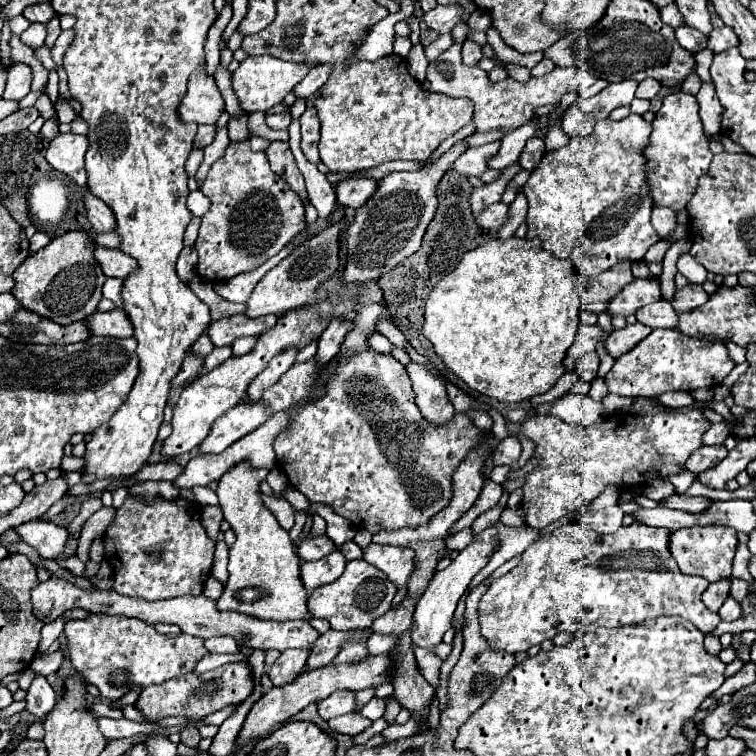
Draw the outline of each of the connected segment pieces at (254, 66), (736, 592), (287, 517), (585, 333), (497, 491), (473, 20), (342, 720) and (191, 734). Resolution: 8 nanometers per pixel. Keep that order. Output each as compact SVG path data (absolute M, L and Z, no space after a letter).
M261 55L261 57L247 57L239 69L233 73L233 91L241 101L241 107L247 113L253 111L269 111L271 107L279 105L287 93L293 91L297 83L311 71L309 63L293 63L293 61L283 61L271 55Z
M732 577L730 578L731 587L729 595L736 601L741 602L750 592L746 592L746 581Z
M260 493L263 503L275 515L283 529L289 531L295 523L295 509L284 498L275 498Z
M593 325L593 327L581 327L579 333L577 333L577 339L575 339L573 345L569 347L567 357L565 357L565 361L563 361L565 371L575 369L579 357L581 357L583 353L587 353L587 351L593 351L593 349L595 349L595 343L601 339L601 335L603 335L603 331L601 331L599 325Z
M485 479L483 491L481 491L479 499L477 499L475 505L473 505L473 507L455 523L455 527L451 529L451 533L457 533L457 531L461 531L461 529L465 529L465 527L471 527L471 523L473 523L483 511L487 511L487 509L491 509L491 507L497 505L497 501L501 499L501 495L503 495L501 485L493 483L491 479Z
M475 10L468 19L468 27L479 32L487 31L491 27L492 19L488 13Z
M349 713L349 715L343 715L343 717L335 717L329 721L329 727L337 733L345 733L345 735L359 735L363 733L367 727L371 725L371 721L367 717L363 717L361 713Z
M187 727L185 731L181 731L181 743L189 745L189 747L197 747L199 741L201 741L199 729L195 729L195 727Z

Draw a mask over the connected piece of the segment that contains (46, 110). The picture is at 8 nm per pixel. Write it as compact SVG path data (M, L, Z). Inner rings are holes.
M43 91L43 93L41 93L41 97L37 99L35 107L37 107L37 111L41 113L41 117L45 117L45 119L49 119L49 117L53 117L53 115L55 115L55 107L53 107L53 103L51 103L51 99L49 99L47 91Z

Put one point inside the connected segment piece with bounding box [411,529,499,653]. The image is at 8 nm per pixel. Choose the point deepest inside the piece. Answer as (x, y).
(432, 617)

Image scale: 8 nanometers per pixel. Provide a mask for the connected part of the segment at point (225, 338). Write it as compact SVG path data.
M229 315L219 321L211 321L207 333L215 347L233 345L233 341L241 335L259 335L267 327L271 327L271 317L255 317L249 319L247 315Z

